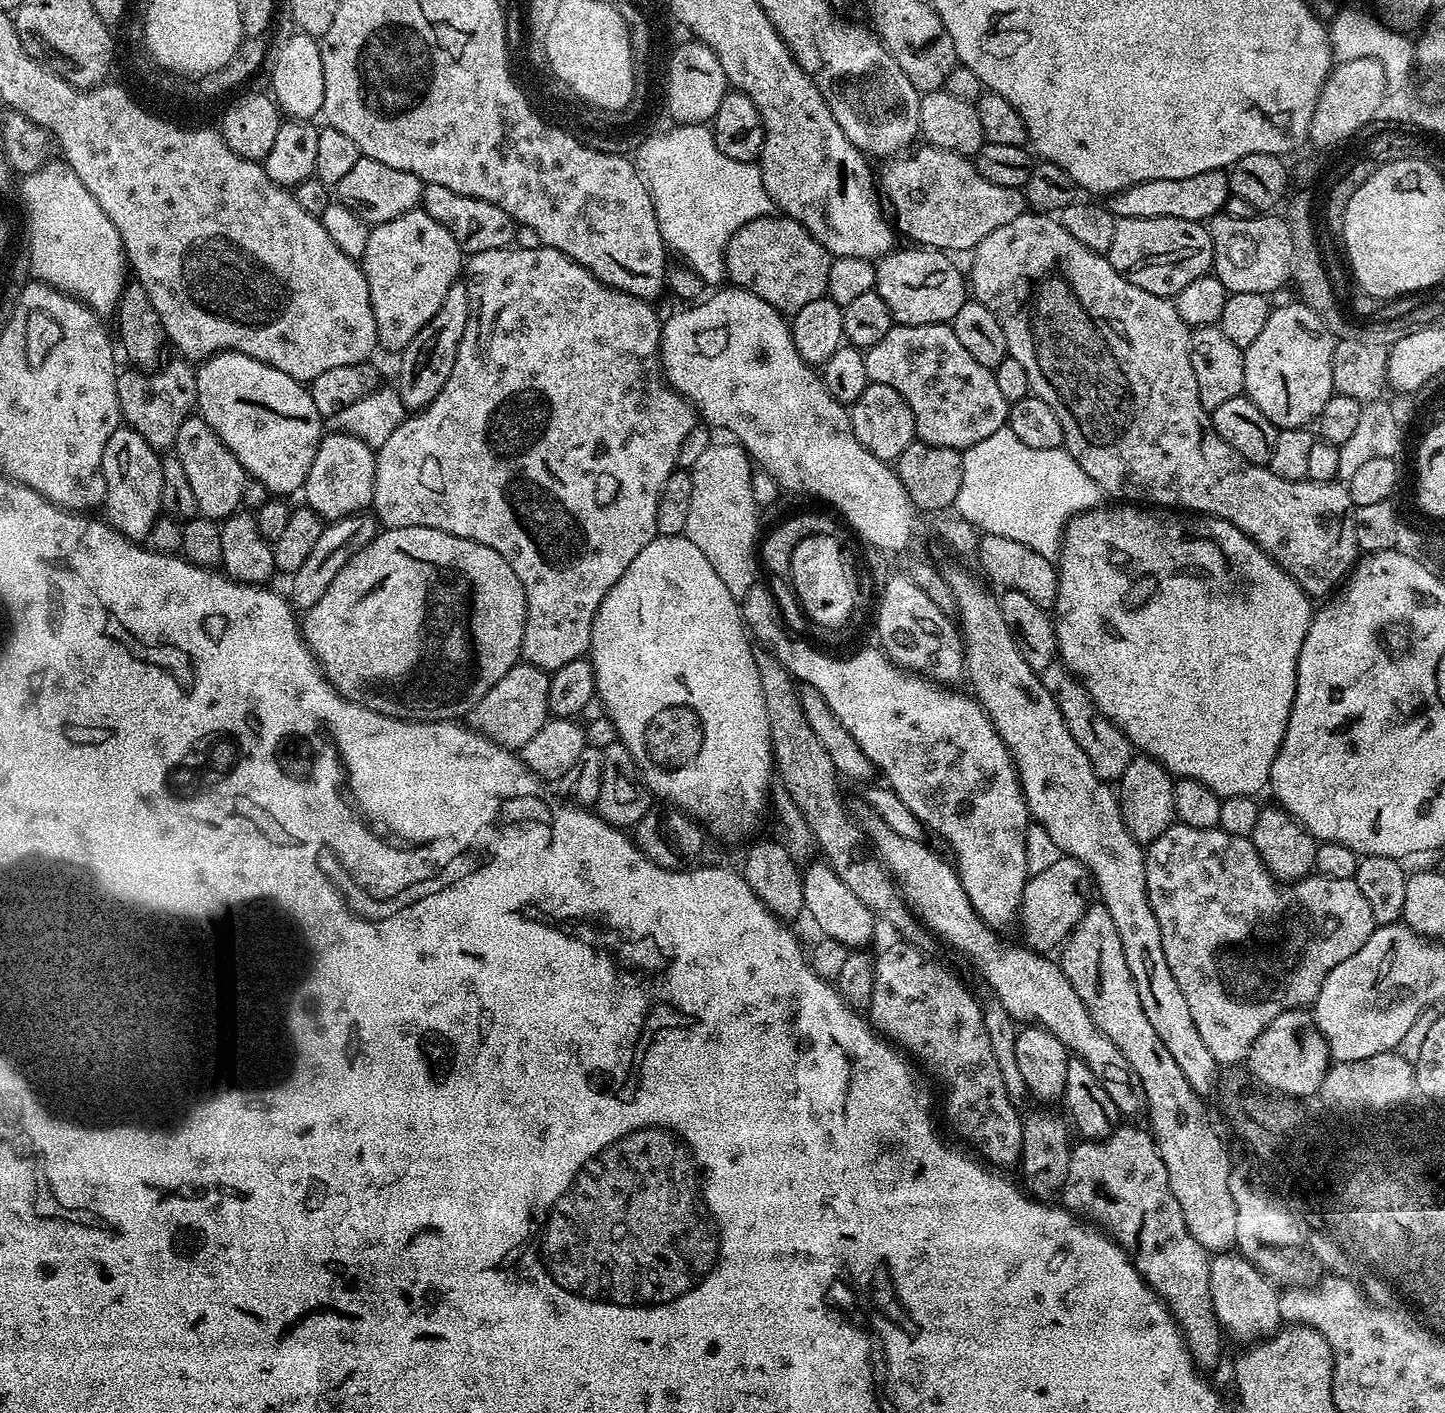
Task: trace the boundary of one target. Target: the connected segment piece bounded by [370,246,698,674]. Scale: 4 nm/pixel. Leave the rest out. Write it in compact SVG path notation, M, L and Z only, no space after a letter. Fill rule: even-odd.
M509 246L498 250L482 250L481 252L473 252L467 257L466 267L462 272L462 283L468 288L470 314L466 322L466 334L462 334L462 342L458 346L458 354L454 358L454 370L450 370L450 378L446 378L446 386L442 386L442 390L438 390L438 398L434 398L434 402L430 402L420 411L411 413L400 423L398 430L394 430L394 434L390 434L390 438L386 438L386 442L382 442L382 446L375 449L376 473L374 474L374 494L372 495L370 508L377 521L385 529L430 526L434 530L442 530L446 534L454 534L458 538L470 538L482 546L490 546L490 550L498 550L498 554L502 554L502 558L506 558L506 562L510 562L510 570L514 570L514 574L518 574L518 578L522 582L522 590L526 594L526 626L524 627L522 646L520 647L523 663L533 664L541 668L542 671L551 674L557 672L562 666L566 666L566 662L581 659L591 649L592 623L596 617L598 606L604 600L604 593L610 591L614 586L614 582L618 582L618 578L622 578L622 574L626 574L626 566L630 566L630 562L634 562L634 558L638 558L638 554L642 554L642 550L647 544L656 539L656 519L658 518L660 491L662 486L666 486L666 478L670 478L670 474L677 471L678 449L682 446L686 434L690 434L690 430L694 430L694 426L698 422L698 413L665 379L664 370L660 363L662 320L661 317L656 317L656 312L652 309L653 305L649 301L640 300L637 296L631 296L625 292L619 292L617 288L606 286L598 278L594 278L594 274L590 274L588 268L582 267L578 262L574 262L570 257L558 250L543 246L535 246L536 248L516 247ZM599 576L600 589L598 592L588 592L592 588L592 583Z

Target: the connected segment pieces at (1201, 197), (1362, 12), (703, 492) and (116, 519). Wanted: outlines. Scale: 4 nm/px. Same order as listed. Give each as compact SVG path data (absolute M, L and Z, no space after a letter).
M1210 170L1190 178L1158 178L1123 188L1107 197L1106 207L1117 218L1186 218L1207 222L1223 209L1229 195L1227 171Z
M1344 8L1335 13L1330 20L1332 38L1332 55L1337 61L1354 58L1374 58L1382 62L1382 70L1386 70L1386 82L1392 88L1400 88L1405 80L1413 77L1414 40L1411 35L1397 30L1385 22L1379 15L1367 12L1364 8Z
M713 443L690 469L694 482L694 498L690 498L690 514L686 517L684 535L714 566L726 590L742 598L758 582L758 540L756 544L756 513L758 507L752 493L754 475L750 457L739 443Z
M127 426L116 428L114 434L110 434L110 442L106 442L106 450L102 454L102 474L106 482L103 507L108 508L107 523L128 540L147 541L151 528L161 515L161 459L161 453L152 448L142 434Z

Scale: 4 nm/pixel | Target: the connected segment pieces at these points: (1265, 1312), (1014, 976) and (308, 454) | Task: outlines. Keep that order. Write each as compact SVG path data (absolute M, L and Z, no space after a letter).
M1236 1250L1213 1255L1208 1262L1212 1309L1221 1327L1236 1336L1268 1336L1281 1325L1280 1299L1248 1256Z
M875 818L869 819L869 821L866 832L869 837L872 835L872 840L876 843L877 850L880 851L879 859L884 868L894 877L904 900L909 905L913 904L911 907L923 925L941 941L944 939L950 947L957 948L984 975L985 982L992 987L993 994L991 995L1009 1012L1014 1021L1027 1022L1029 1025L1039 1026L1046 1029L1047 1032L1052 1032L1054 1038L1058 1038L1058 1042L1062 1042L1069 1053L1075 1054L1077 1059L1086 1062L1090 1066L1090 1070L1094 1070L1094 1078L1098 1078L1098 1082L1102 1082L1106 1094L1110 1094L1112 1105L1115 1106L1117 1113L1123 1114L1125 1112L1128 1116L1134 1115L1135 1112L1143 1113L1146 1105L1142 1082L1138 1078L1138 1074L1134 1074L1130 1062L1126 1062L1126 1058L1122 1058L1122 1050L1118 1050L1118 1046L1114 1046L1114 1042L1110 1042L1110 1038L1106 1038L1106 1034L1102 1034L1102 1030L1098 1030L1094 1018L1090 1018L1082 998L1078 998L1074 986L1070 986L1070 982L1059 963L1055 959L1048 960L1052 958L1027 946L1015 948L1012 944L1003 944L996 937L999 935L989 928L970 906L966 890L960 885L960 879L957 878L956 871L949 861L947 864L946 861L935 856L926 845L919 844L919 839L903 836L890 830L890 826L886 826L886 822Z
M217 352L215 356L208 357L195 369L196 374L196 410L199 416L207 422L208 426L217 434L218 438L222 440L235 458L240 462L245 469L247 475L254 480L262 482L269 490L269 493L274 496L288 496L294 491L296 493L301 491L307 478L310 466L313 465L314 456L317 454L317 448L324 436L324 429L322 430L322 423L324 418L320 411L314 404L311 391L301 381L290 378L290 374L282 374L282 370L274 370L274 366L270 366L266 362L258 362L254 358L250 358L241 352Z

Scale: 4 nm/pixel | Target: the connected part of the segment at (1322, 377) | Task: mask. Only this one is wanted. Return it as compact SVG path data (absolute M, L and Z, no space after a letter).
M1303 302L1273 307L1266 318L1266 326L1244 354L1244 392L1248 399L1270 418L1275 428L1302 428L1311 425L1322 414L1322 406L1334 395L1332 387L1332 363L1336 349L1335 336L1328 329L1327 319L1310 309Z

